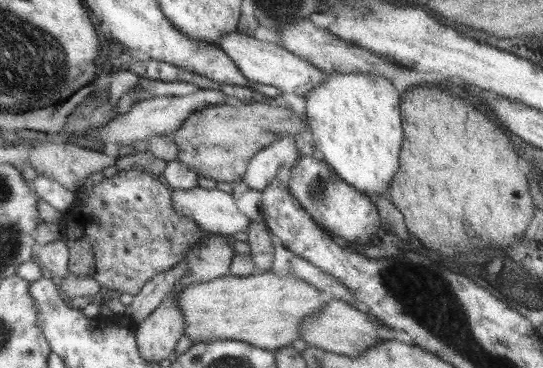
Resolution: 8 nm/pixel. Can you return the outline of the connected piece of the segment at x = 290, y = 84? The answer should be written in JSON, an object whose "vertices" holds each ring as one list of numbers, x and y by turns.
{"vertices":[[236,31,223,34,218,42,218,47,231,58,239,72,247,80,277,87,280,92,291,92,291,94,305,98,305,95,313,87,317,87,329,75,329,73,315,68,303,58,283,50,277,43,261,42,261,40,255,40,253,37,245,36]]}

